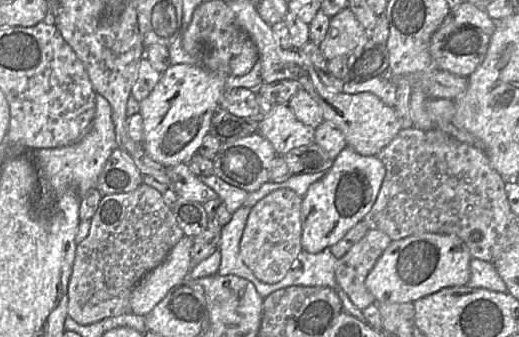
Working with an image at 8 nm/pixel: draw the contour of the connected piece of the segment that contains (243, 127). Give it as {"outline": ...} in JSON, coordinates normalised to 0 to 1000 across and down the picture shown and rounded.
{"outline":[[[420,318],[408,344],[403,398],[426,421],[445,421],[497,395],[497,380],[495,353],[459,347],[439,326]]]}

